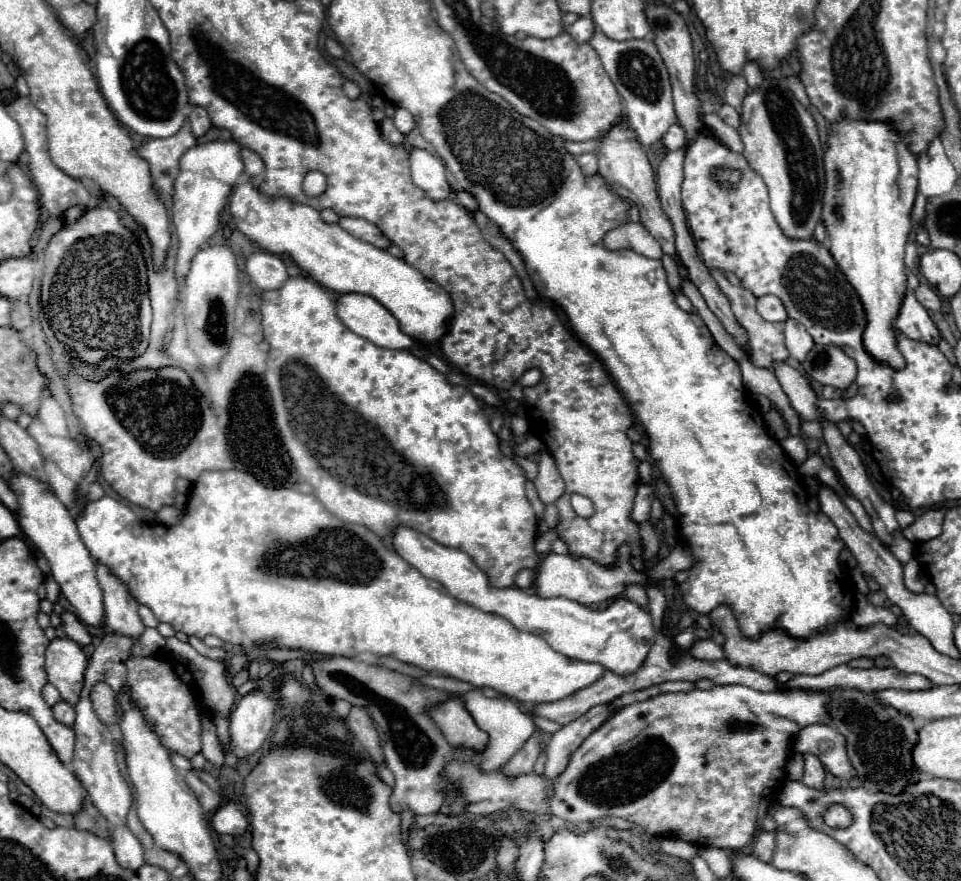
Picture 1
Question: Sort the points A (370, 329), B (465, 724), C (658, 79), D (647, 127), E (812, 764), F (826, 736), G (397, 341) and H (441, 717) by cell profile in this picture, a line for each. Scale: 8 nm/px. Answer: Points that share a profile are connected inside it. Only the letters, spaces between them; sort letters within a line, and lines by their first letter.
A G
B H
C D
E
F

